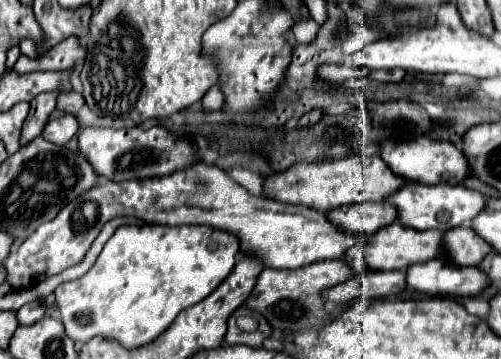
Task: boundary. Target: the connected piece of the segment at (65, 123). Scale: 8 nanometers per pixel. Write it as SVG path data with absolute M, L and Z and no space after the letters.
M64 114L64 116L56 118L56 120L50 120L50 122L46 124L42 136L44 136L46 140L50 140L52 144L64 146L66 142L70 142L70 140L76 136L78 128L80 128L80 126L78 126L76 116L72 116L72 114Z

